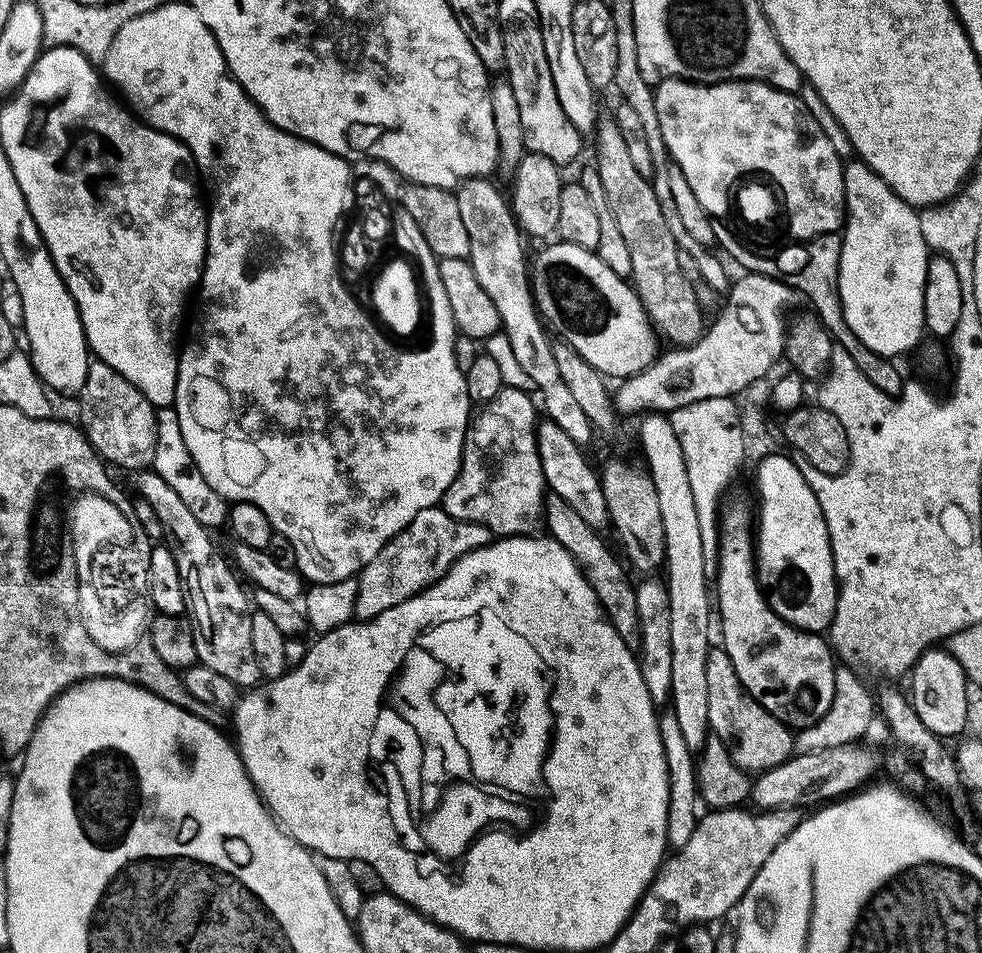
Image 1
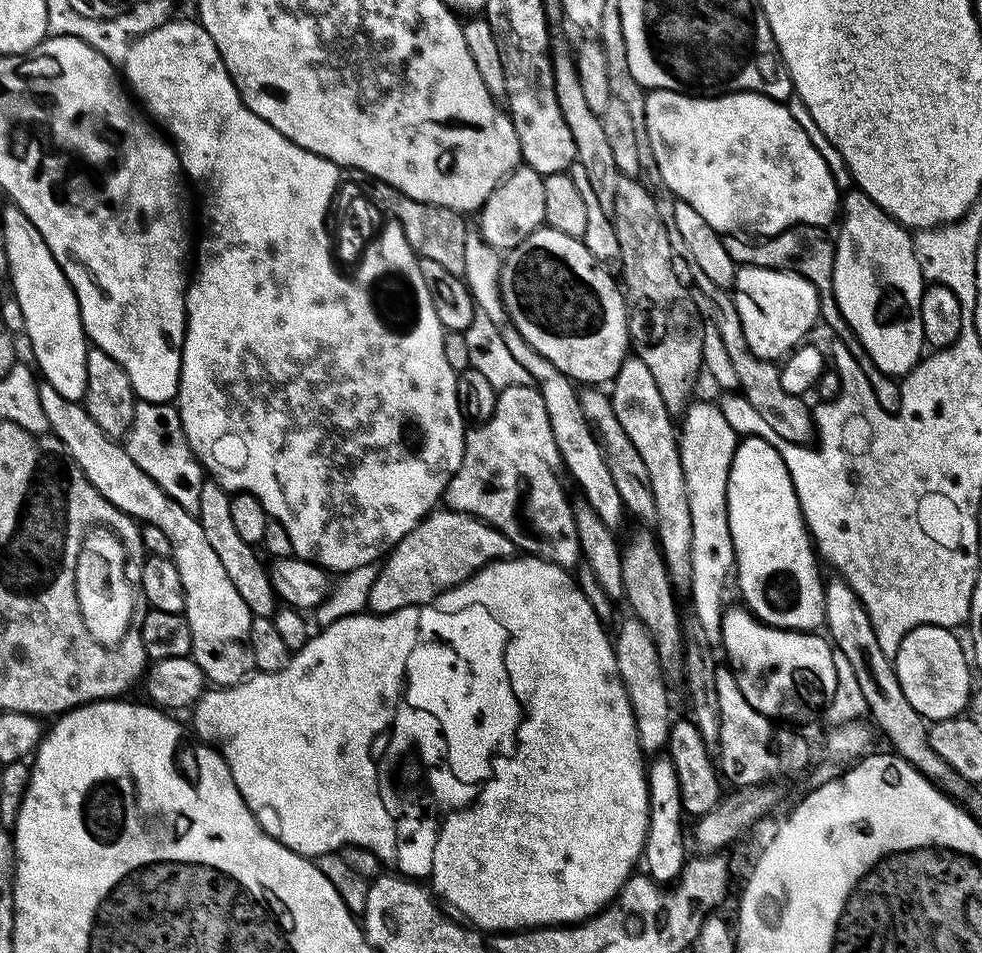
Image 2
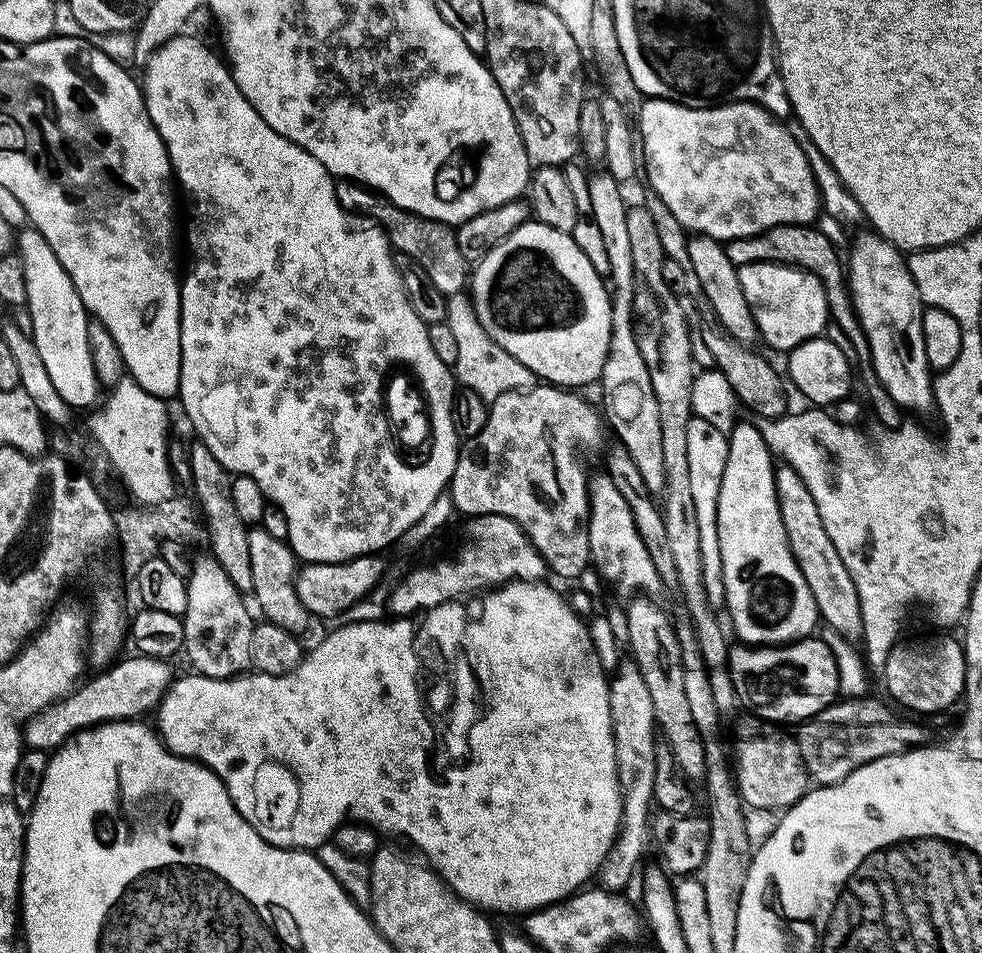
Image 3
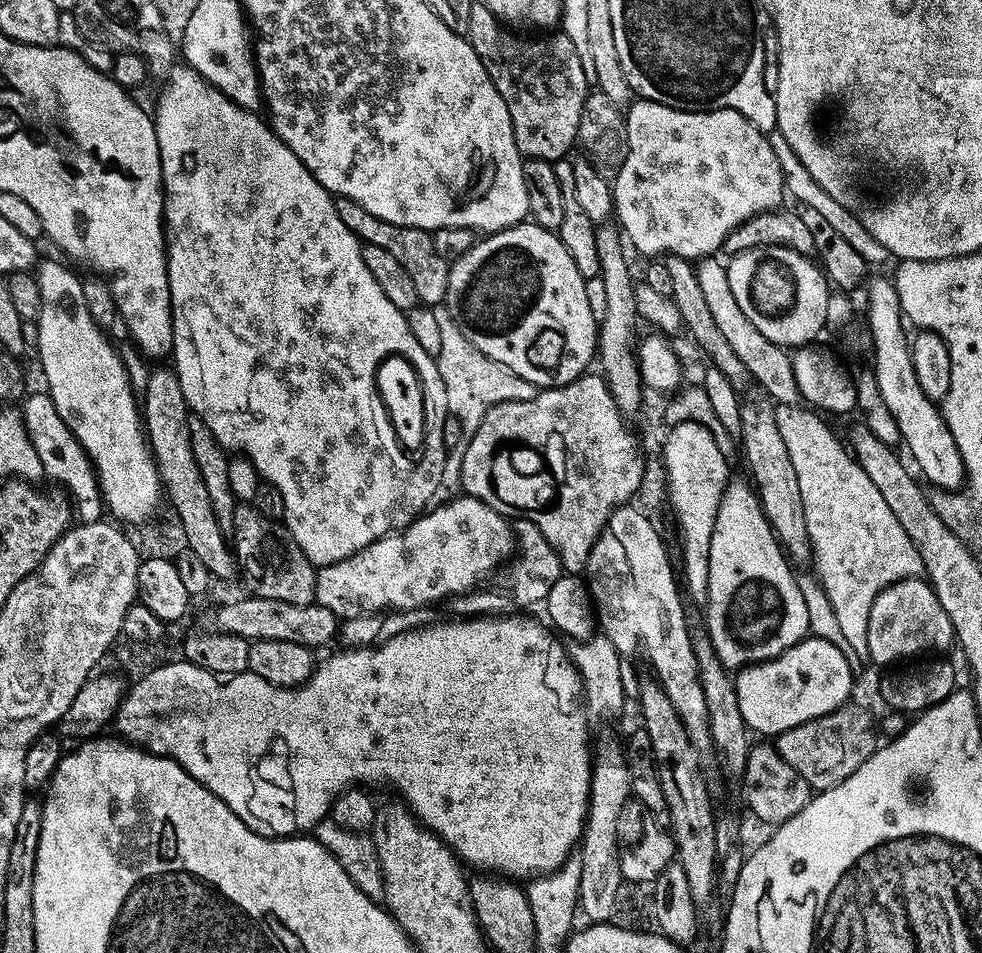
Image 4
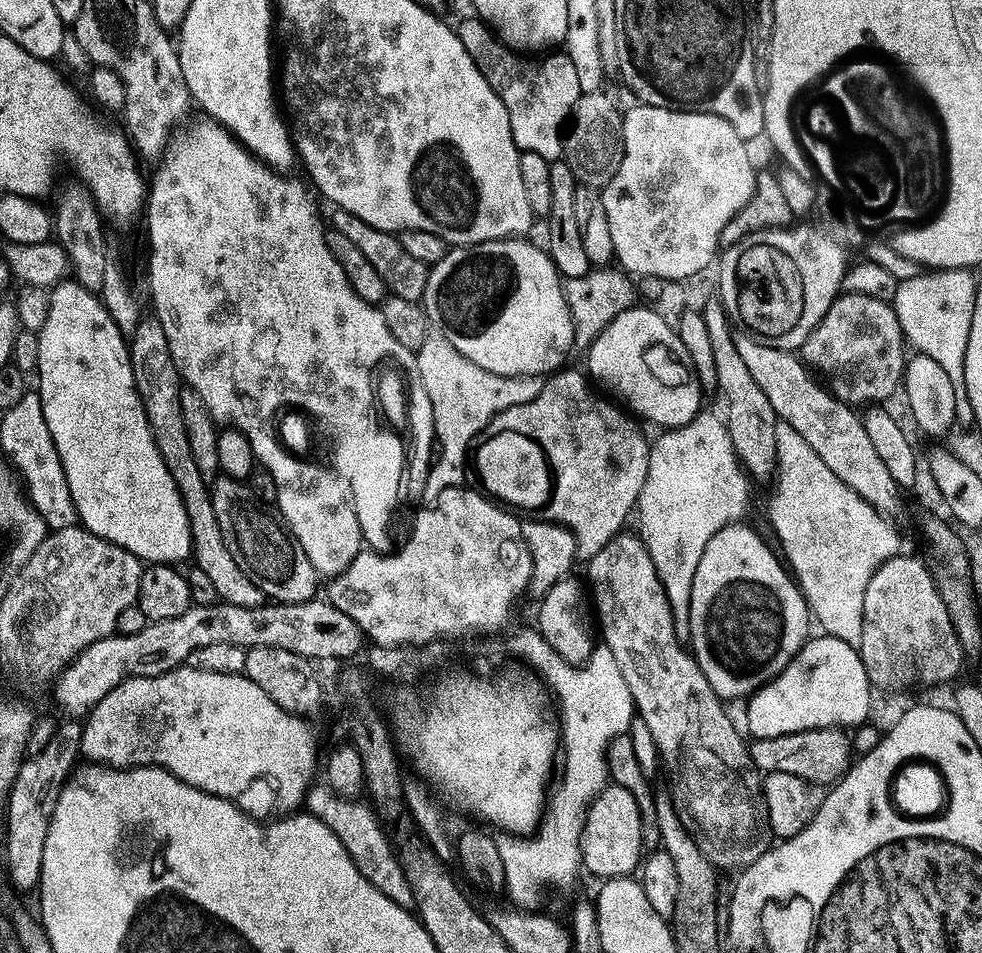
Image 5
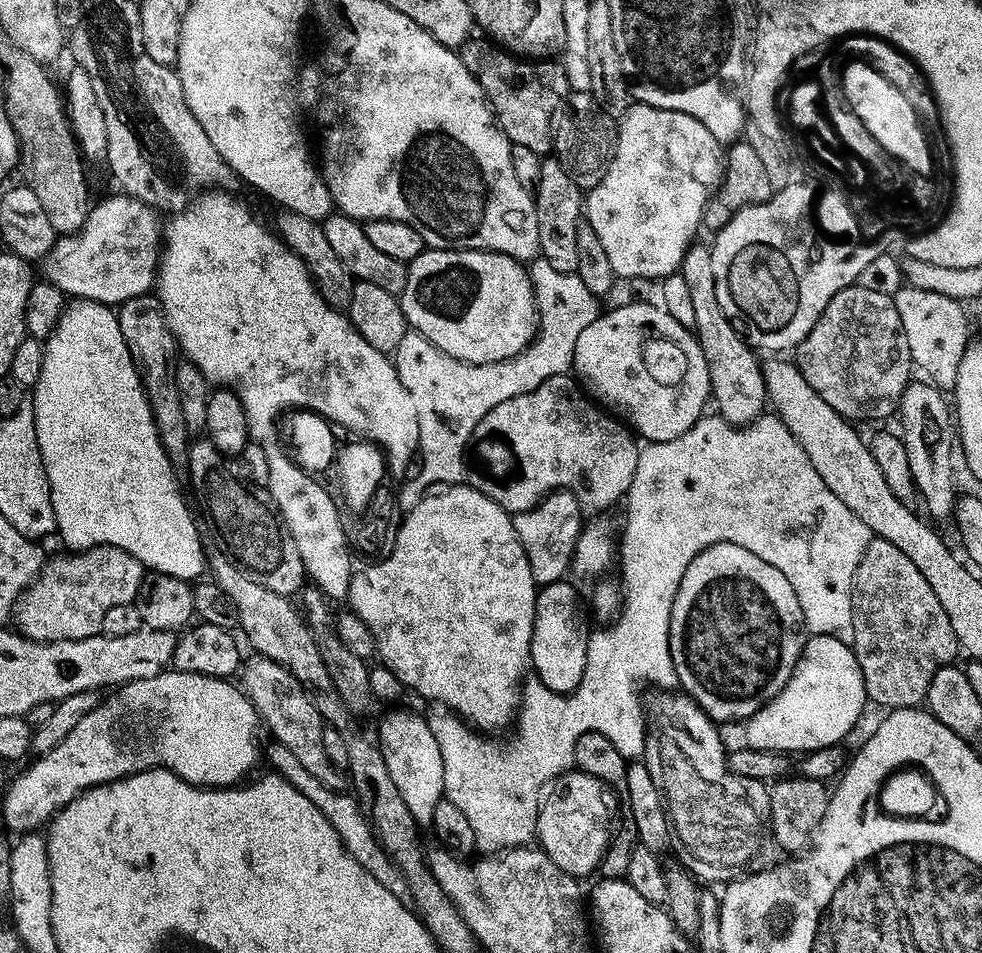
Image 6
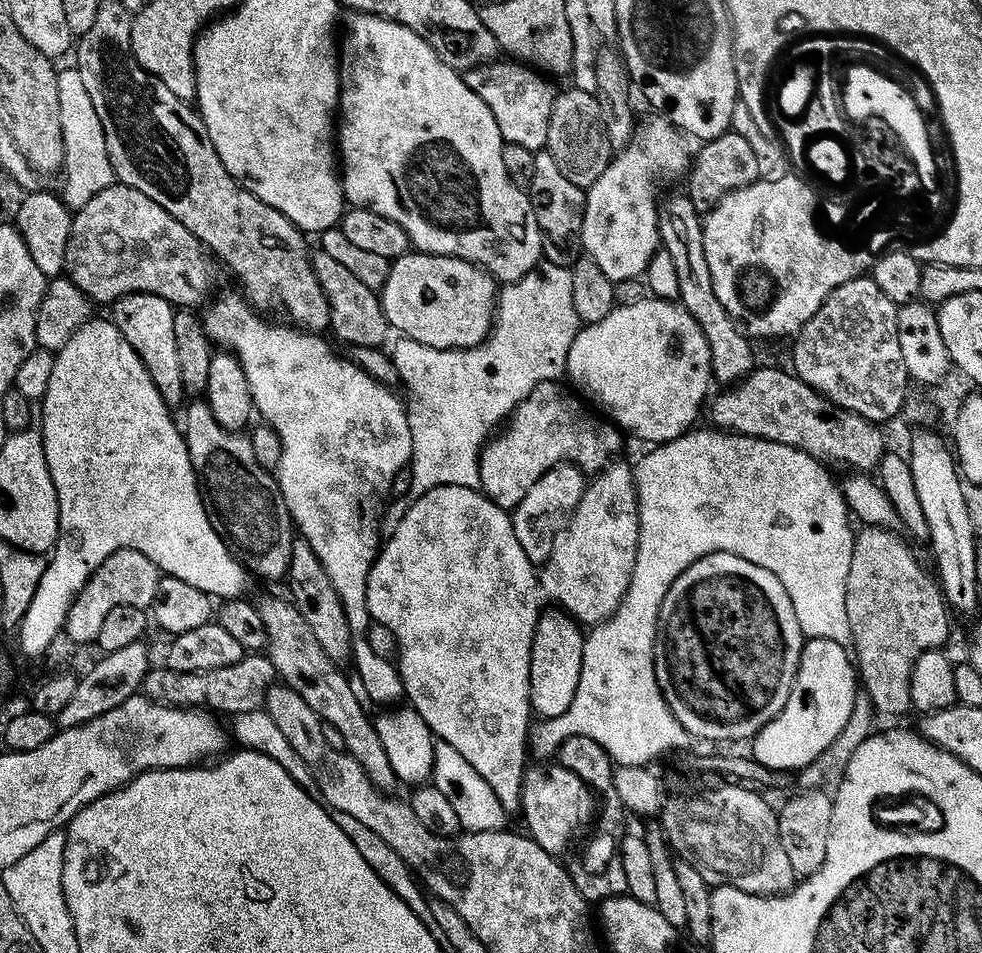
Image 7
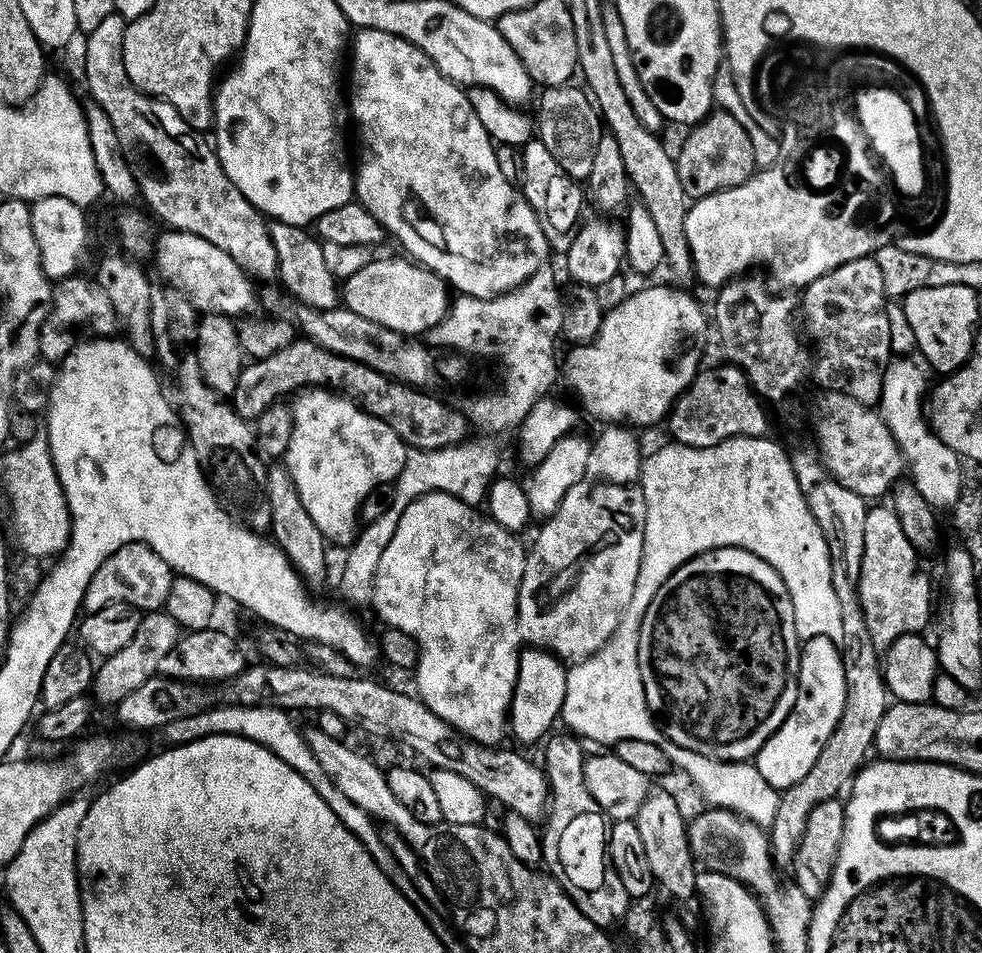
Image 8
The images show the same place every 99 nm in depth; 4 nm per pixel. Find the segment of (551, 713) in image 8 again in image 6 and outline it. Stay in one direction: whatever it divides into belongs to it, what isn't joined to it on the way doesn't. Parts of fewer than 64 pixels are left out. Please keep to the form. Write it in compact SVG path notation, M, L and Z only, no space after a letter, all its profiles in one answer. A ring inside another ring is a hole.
M567 579L555 580L553 584L543 585L536 593L536 618L534 620L534 630L532 631L532 655L530 657L530 664L533 669L537 668L538 676L544 683L548 684L550 690L556 691L558 693L569 694L579 686L584 677L584 671L586 670L586 662L588 661L588 637L590 635L590 627L588 628L588 616L589 613L586 611L584 613L584 608L580 605L580 596L576 593L576 588L572 584L568 584Z

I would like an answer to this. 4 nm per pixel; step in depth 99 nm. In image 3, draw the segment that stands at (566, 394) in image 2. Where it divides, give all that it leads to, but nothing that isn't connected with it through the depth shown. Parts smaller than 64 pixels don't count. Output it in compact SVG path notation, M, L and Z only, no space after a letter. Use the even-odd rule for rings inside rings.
M604 470L599 472L596 477L593 475L589 479L586 497L591 563L618 595L632 598L637 594L652 594L655 588L657 590L661 587L661 582L646 543L635 525L634 514L608 473Z

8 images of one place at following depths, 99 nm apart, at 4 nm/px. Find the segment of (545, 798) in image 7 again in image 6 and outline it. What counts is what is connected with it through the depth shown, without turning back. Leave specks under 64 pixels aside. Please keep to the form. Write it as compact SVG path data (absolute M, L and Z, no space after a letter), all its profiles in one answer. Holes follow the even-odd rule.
M572 770L556 780L550 795L543 801L543 809L539 818L538 840L542 842L542 851L555 862L566 874L577 878L585 878L592 871L599 869L608 853L608 847L614 839L612 832L612 788L592 777L590 773Z

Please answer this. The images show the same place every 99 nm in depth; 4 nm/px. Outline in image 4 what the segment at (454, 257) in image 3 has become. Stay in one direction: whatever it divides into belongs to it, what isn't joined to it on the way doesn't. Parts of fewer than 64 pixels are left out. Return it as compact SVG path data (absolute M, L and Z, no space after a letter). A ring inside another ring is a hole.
M337 199L336 209L342 222L346 222L348 229L364 244L382 246L382 250L386 250L386 254L394 254L397 262L405 268L406 274L410 274L416 295L425 305L436 306L439 300L441 303L447 297L450 264L436 248L431 231L422 228L399 228L390 222L382 222L382 218L376 218L374 214L370 214L353 200Z

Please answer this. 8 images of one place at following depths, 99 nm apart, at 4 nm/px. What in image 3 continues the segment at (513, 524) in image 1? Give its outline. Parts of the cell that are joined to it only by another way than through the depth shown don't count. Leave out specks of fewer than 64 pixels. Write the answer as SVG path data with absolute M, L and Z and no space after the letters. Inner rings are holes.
M537 386L518 392L507 392L498 397L497 400L491 401L486 426L476 436L463 441L460 448L460 457L456 459L456 469L450 481L452 502L457 513L465 512L465 517L468 518L485 516L486 514L502 514L506 518L518 522L518 526L522 526L522 530L528 535L530 542L534 542L534 546L542 554L545 565L550 569L551 575L553 572L554 575L561 576L564 580L572 580L575 576L582 575L587 568L590 568L592 559L590 542L588 541L588 502L586 499L589 477L587 475L584 476L584 468L580 465L580 456L576 453L576 447L579 444L596 444L599 442L604 428L606 432L606 424L598 408L598 413L596 413L595 406L587 404L580 395L579 391L565 390L559 386Z

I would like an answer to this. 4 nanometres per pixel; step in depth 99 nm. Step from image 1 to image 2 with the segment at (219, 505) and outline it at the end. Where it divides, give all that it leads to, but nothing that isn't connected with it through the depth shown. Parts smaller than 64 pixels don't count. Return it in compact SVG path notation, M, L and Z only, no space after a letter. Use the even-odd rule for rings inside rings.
M137 401L124 445L130 458L137 462L139 469L145 470L146 474L153 478L154 482L158 482L158 486L161 486L162 490L166 491L170 498L174 498L184 510L197 515L206 474L189 445L181 424L179 409L173 403Z

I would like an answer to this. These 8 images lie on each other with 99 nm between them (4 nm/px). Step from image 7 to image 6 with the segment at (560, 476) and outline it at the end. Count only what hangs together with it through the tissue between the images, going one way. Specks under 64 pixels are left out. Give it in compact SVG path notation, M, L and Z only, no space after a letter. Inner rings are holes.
M557 490L545 496L539 504L514 516L516 533L524 541L526 558L530 562L532 577L537 585L553 584L555 580L565 579L572 567L572 555L582 531L580 524L580 499L573 492Z

